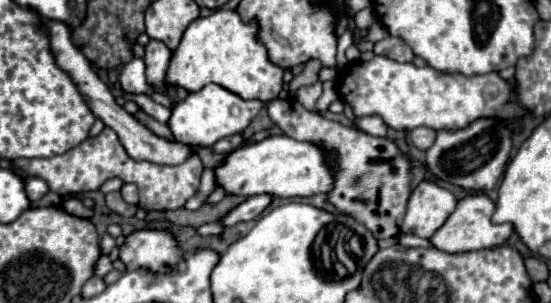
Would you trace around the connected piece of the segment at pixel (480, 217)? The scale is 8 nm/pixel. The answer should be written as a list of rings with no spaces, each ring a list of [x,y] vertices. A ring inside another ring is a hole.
[[[470,194],[458,202],[456,210],[432,234],[430,242],[434,248],[448,252],[448,254],[460,254],[460,252],[472,252],[472,250],[500,246],[512,234],[512,224],[492,224],[492,214],[494,214],[494,202],[486,194]]]

